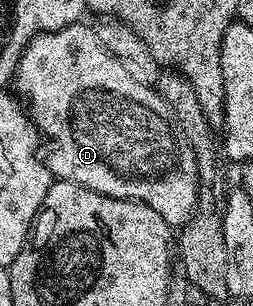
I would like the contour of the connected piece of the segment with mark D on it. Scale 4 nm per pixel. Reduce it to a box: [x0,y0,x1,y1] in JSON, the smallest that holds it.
[16,25,197,228]

